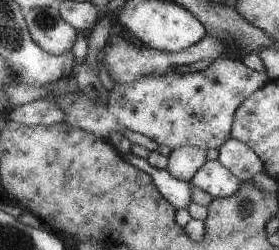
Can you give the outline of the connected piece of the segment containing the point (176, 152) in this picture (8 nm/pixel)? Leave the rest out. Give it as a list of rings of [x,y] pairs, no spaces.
[[[186,145],[171,149],[165,169],[174,178],[188,183],[192,175],[206,162],[205,156],[205,149],[195,146]]]

